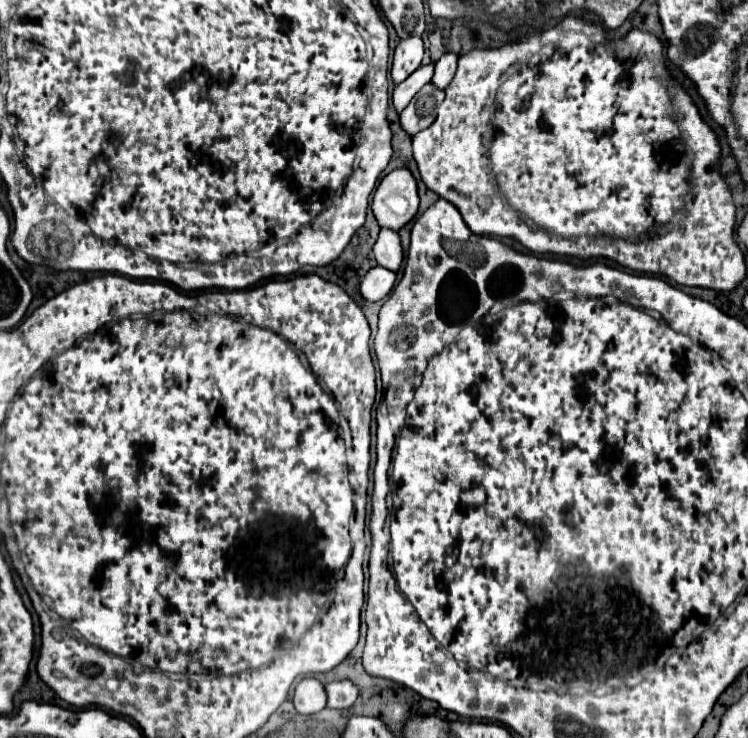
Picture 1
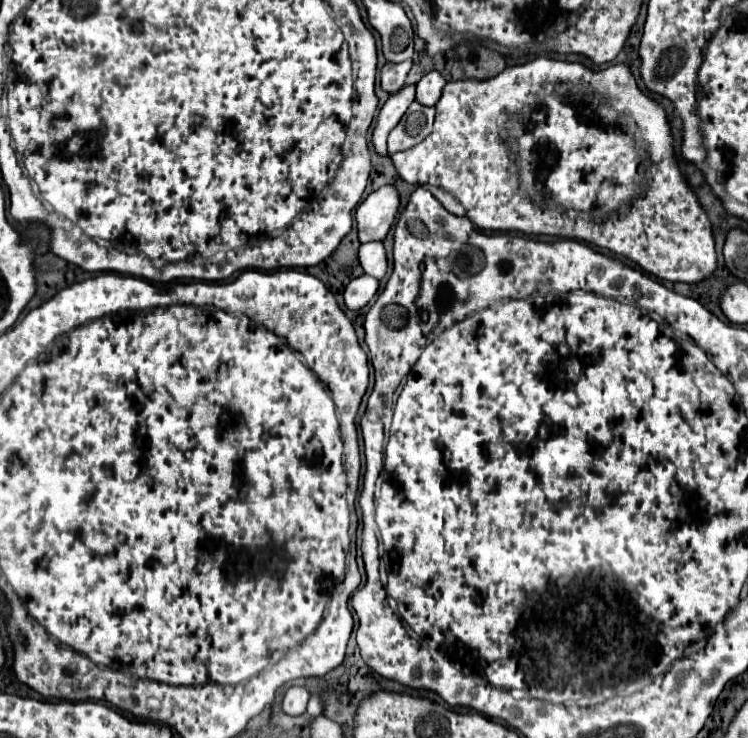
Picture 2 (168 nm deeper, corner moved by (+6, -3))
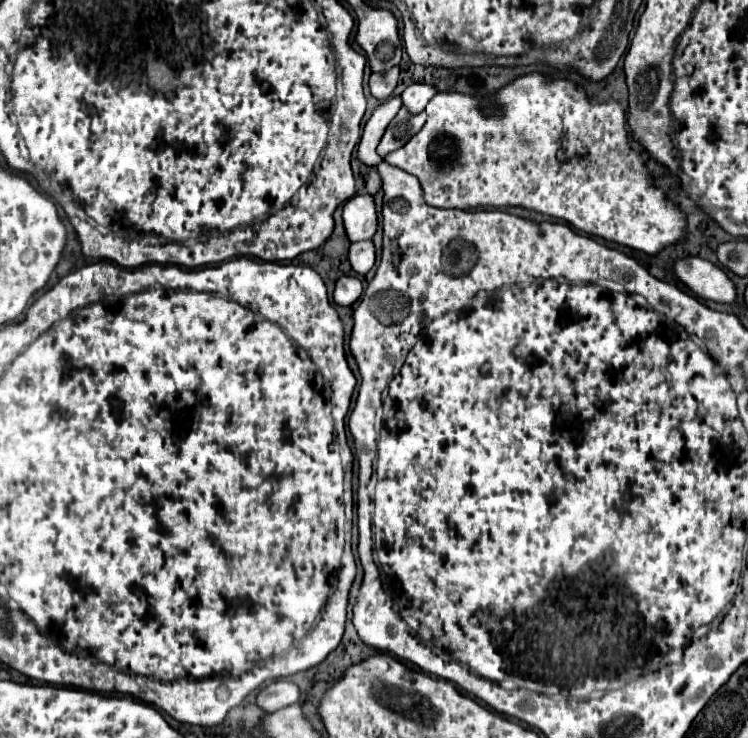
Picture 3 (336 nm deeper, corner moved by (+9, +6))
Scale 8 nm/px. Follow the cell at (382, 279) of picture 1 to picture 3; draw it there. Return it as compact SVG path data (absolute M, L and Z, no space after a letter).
M342 276L336 282L334 302L340 304L340 306L350 306L362 296L362 292L364 292L364 288L362 288L360 278L356 278L356 276Z

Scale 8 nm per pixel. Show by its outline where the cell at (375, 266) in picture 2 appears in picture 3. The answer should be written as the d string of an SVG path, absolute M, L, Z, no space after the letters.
M362 240L362 242L354 242L350 244L350 252L348 252L348 260L354 268L354 272L358 274L366 274L372 270L374 262L376 262L376 248L372 240Z

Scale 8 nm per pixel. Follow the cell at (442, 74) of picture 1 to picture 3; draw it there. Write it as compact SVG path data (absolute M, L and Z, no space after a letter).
M414 82L410 84L404 92L402 92L402 104L412 112L418 114L426 108L428 100L436 94L436 86L434 84L422 84L422 82Z

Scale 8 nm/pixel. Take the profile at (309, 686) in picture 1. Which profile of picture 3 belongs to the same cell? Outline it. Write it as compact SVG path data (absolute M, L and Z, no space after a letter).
M272 682L268 688L264 688L258 694L258 706L264 712L276 712L280 708L286 708L290 704L296 704L300 700L300 688L292 682Z

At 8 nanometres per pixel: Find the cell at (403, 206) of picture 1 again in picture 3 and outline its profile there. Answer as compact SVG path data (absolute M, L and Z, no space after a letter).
M372 194L352 196L344 204L344 226L350 242L370 240L378 230L378 212Z

